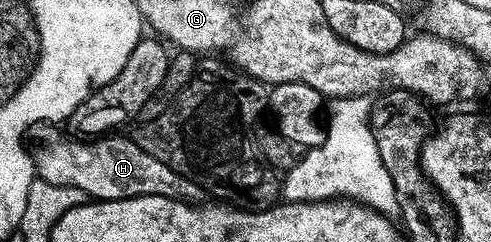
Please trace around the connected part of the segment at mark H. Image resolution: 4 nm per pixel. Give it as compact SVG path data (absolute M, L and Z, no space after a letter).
M44 122L34 129L35 152L33 148L33 167L36 177L56 186L76 187L83 190L86 197L95 200L124 200L134 196L164 196L174 200L199 202L205 193L200 184L177 174L161 158L145 154L134 139L119 134L103 134L88 142L74 135L66 136L62 127Z

